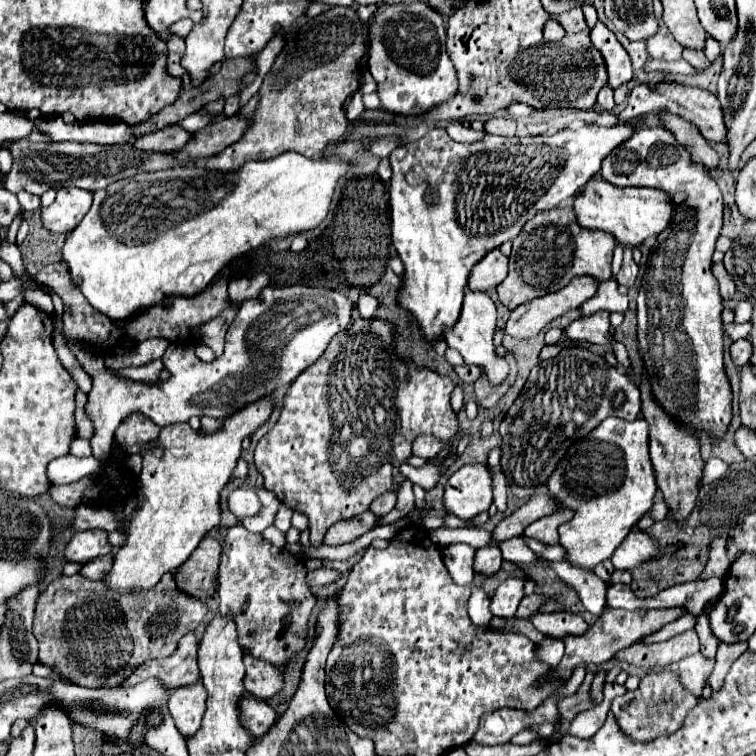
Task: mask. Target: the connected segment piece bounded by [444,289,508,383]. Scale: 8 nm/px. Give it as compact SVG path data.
M466 289L460 317L452 327L444 329L444 339L452 349L460 351L466 365L478 365L482 369L482 373L488 375L490 383L502 383L508 375L508 363L494 355L494 343L492 343L494 331L496 331L496 305L494 305L494 301L484 291Z

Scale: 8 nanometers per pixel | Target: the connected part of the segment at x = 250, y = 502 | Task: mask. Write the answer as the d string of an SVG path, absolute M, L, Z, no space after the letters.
M238 487L228 497L228 509L240 519L246 515L256 515L256 509L260 509L260 501L256 499L256 493L246 487Z

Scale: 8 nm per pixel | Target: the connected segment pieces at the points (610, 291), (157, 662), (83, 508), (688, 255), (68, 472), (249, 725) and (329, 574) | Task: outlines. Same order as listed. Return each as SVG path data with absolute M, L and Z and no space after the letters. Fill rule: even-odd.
M610 277L604 283L600 283L594 299L590 299L588 303L584 303L582 313L586 317L586 315L592 315L592 313L596 313L600 309L606 309L610 313L614 313L614 311L624 313L628 309L628 297L618 291L618 281L614 277Z
M194 633L184 635L184 639L178 641L178 647L170 657L144 661L140 667L132 671L132 675L122 683L122 687L136 685L150 677L160 679L162 685L168 689L196 683L200 679L200 671L198 671L198 641Z
M80 505L76 507L72 529L76 531L86 531L86 529L104 529L104 531L116 531L116 515L110 515L104 507L90 507L90 505Z
M640 127L628 141L624 141L608 159L604 159L604 167L600 171L604 179L616 183L618 187L632 187L638 183L642 187L656 187L668 194L673 190L682 190L686 193L686 201L674 209L672 225L656 237L654 247L650 249L646 273L642 279L642 289L638 293L638 347L644 359L644 365L652 379L652 393L656 401L688 427L698 431L698 435L706 433L708 437L724 435L726 427L732 419L732 389L724 373L722 363L722 297L718 291L716 277L712 275L712 253L716 247L716 239L720 237L722 229L722 211L724 201L716 181L710 177L702 163L694 163L690 159L690 151L680 145L666 127ZM688 201L692 201L692 211L688 211Z
M64 455L60 459L54 459L48 463L48 479L54 485L68 485L84 475L92 475L92 471L100 469L100 461L96 457L74 457L74 455Z
M244 697L244 699L240 701L238 721L240 721L240 725L242 725L250 735L260 737L260 735L264 735L264 733L272 727L272 723L276 721L276 711L274 711L268 703L264 703L264 701L256 699L256 697Z
M322 567L322 569L316 569L316 571L308 571L306 581L308 581L310 587L314 587L314 585L330 585L330 583L334 583L338 577L340 577L340 571Z

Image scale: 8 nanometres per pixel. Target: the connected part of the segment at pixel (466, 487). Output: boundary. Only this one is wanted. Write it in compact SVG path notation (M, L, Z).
M470 463L458 469L444 487L444 507L448 513L470 521L492 505L492 471L488 465Z

